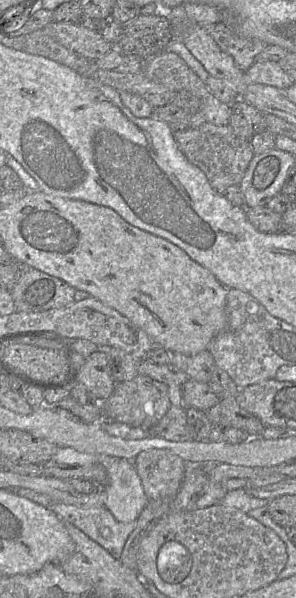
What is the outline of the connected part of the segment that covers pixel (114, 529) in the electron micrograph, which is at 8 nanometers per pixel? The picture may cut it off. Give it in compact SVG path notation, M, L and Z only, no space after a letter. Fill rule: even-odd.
M59 503L50 509L63 522L74 525L118 560L129 535L136 526L136 521L118 522L104 506L81 508Z

